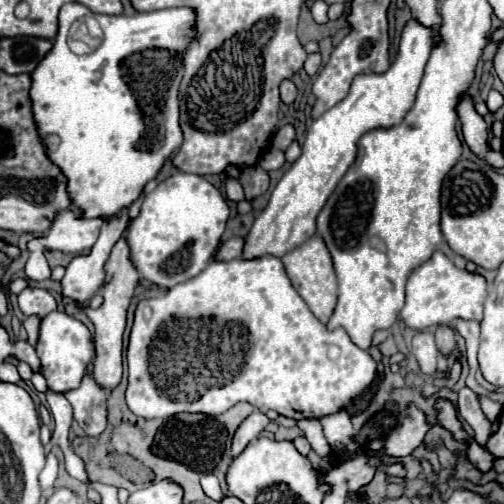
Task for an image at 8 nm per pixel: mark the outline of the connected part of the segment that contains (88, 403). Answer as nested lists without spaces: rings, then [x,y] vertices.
[[[87,374],[79,388],[65,392],[65,398],[73,406],[73,418],[81,432],[89,438],[99,438],[107,428],[107,394]]]

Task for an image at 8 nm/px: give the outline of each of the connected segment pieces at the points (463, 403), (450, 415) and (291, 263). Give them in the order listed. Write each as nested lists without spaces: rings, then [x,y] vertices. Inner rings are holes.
[[[463,388],[459,392],[457,406],[459,406],[459,416],[475,430],[475,440],[481,446],[485,446],[487,438],[489,438],[489,420],[485,418],[485,414],[479,408],[477,394],[473,390],[469,390],[469,388]]]
[[[437,400],[437,410],[439,410],[439,422],[441,422],[447,430],[451,430],[451,432],[455,434],[455,438],[465,440],[467,436],[465,436],[465,432],[461,430],[461,422],[457,420],[457,414],[455,414],[453,404],[447,402],[447,400]]]
[[[313,236],[309,238],[305,244],[297,246],[295,250],[287,252],[281,258],[289,280],[293,284],[293,288],[299,288],[299,296],[305,300],[305,304],[309,306],[309,310],[323,322],[327,324],[327,320],[331,318],[335,304],[337,304],[337,278],[335,278],[335,270],[333,270],[333,262],[329,256],[329,250],[323,242],[321,236]]]

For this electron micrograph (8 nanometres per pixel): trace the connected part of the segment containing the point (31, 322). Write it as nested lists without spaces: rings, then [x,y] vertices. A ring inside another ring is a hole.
[[[27,316],[25,320],[23,320],[23,328],[27,330],[27,342],[31,344],[31,346],[35,346],[37,344],[37,336],[39,336],[39,316]]]

